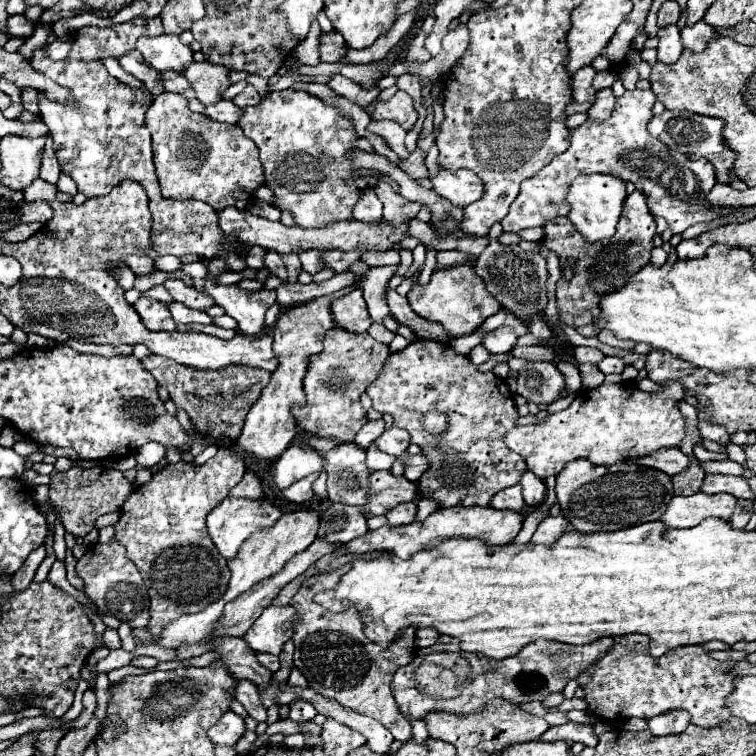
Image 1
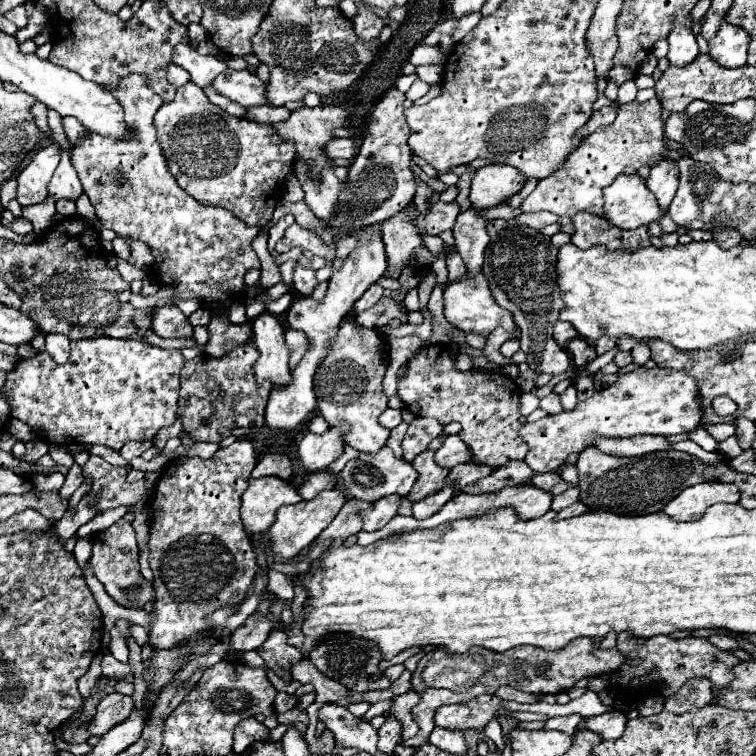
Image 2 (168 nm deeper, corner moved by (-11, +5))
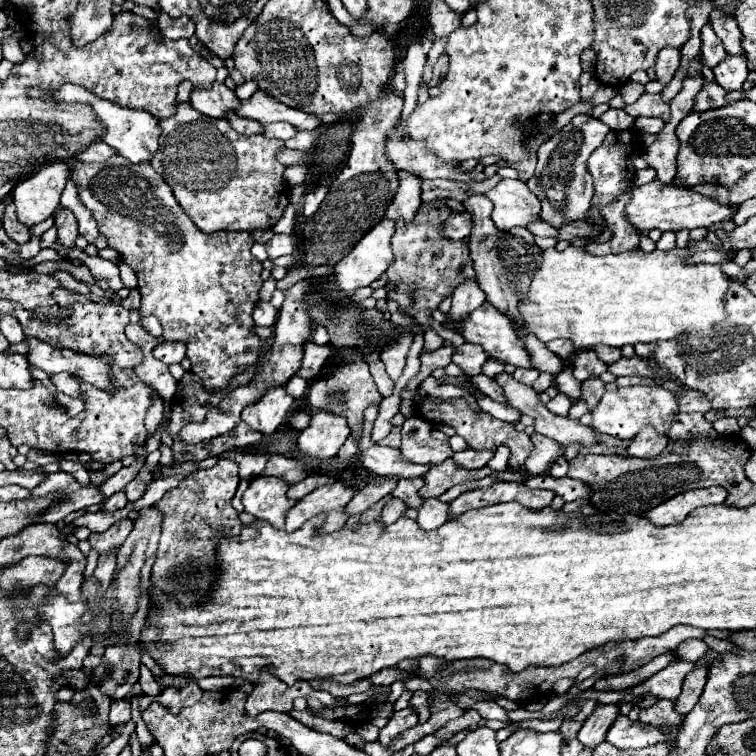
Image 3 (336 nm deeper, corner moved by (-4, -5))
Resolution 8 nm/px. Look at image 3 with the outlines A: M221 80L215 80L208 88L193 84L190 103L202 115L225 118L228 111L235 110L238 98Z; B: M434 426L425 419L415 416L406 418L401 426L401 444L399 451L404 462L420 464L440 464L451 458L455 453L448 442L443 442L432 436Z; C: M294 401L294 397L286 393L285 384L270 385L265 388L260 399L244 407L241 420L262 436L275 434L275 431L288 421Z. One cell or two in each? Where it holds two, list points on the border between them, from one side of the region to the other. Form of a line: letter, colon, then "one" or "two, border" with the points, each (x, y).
A: one
B: one
C: one

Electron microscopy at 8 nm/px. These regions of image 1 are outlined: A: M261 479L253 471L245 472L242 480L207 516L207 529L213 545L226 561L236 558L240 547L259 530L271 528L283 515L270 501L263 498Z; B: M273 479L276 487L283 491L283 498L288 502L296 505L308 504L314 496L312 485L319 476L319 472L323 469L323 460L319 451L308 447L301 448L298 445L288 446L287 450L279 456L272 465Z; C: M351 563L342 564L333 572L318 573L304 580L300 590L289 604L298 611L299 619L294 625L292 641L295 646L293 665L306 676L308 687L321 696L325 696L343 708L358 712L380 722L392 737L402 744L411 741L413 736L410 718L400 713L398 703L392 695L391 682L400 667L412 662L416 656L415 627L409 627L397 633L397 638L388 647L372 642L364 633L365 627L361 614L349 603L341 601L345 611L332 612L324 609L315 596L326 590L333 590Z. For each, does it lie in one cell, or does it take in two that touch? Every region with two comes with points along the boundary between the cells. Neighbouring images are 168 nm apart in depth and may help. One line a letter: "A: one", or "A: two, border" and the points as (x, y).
A: two, border (228, 495), (251, 499), (262, 498)
B: two, border (318, 473), (312, 472), (302, 479), (295, 481), (283, 491)
C: one

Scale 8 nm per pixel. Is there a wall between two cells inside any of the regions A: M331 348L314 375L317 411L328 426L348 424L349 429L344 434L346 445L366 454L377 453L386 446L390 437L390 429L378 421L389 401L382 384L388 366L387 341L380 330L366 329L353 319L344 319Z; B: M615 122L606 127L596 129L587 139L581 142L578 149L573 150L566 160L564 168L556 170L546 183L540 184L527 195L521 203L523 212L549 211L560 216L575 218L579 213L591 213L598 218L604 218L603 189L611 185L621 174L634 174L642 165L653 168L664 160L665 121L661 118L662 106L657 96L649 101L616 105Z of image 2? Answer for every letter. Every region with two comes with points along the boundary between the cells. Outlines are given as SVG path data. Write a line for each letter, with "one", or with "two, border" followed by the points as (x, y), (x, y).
A: one
B: one

